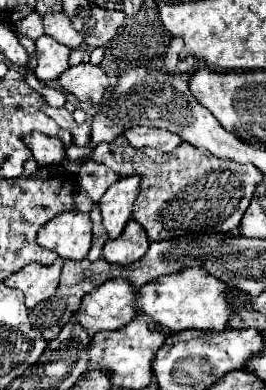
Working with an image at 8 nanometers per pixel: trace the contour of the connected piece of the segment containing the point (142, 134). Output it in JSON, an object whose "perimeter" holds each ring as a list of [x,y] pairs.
{"perimeter":[[[131,127],[123,131],[123,137],[133,147],[155,147],[163,153],[171,153],[181,143],[179,135],[173,135],[159,127]]]}

